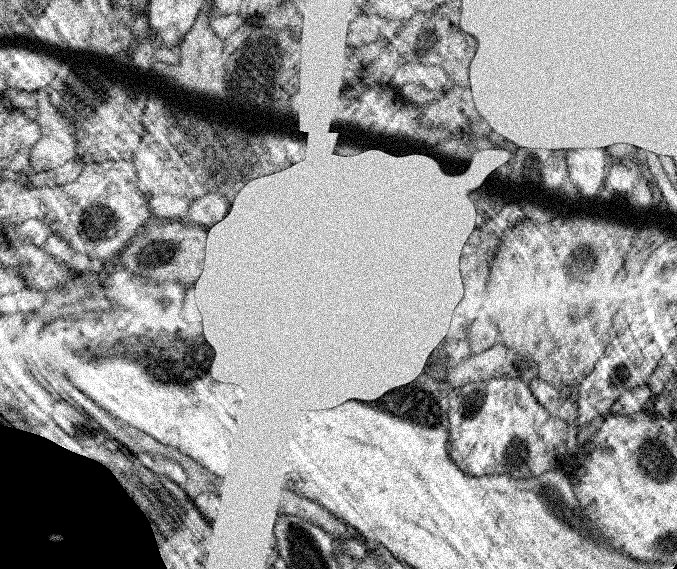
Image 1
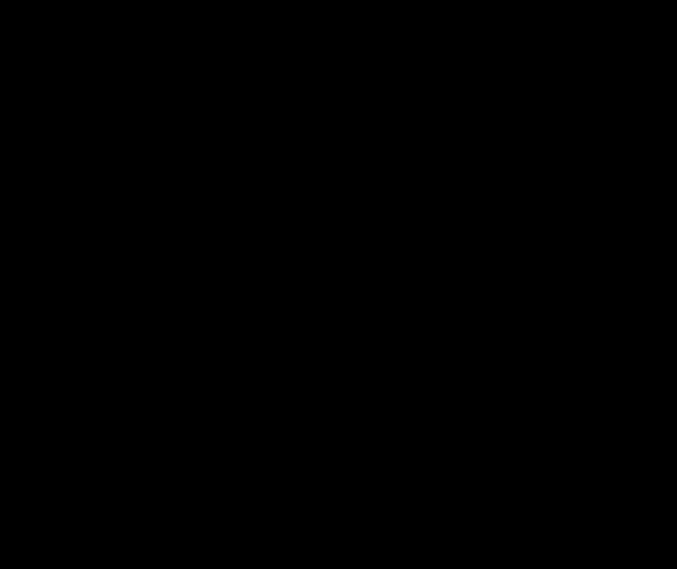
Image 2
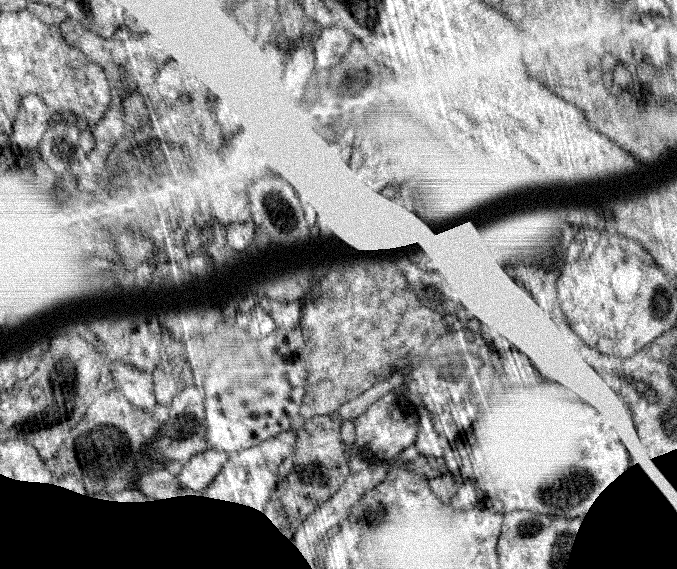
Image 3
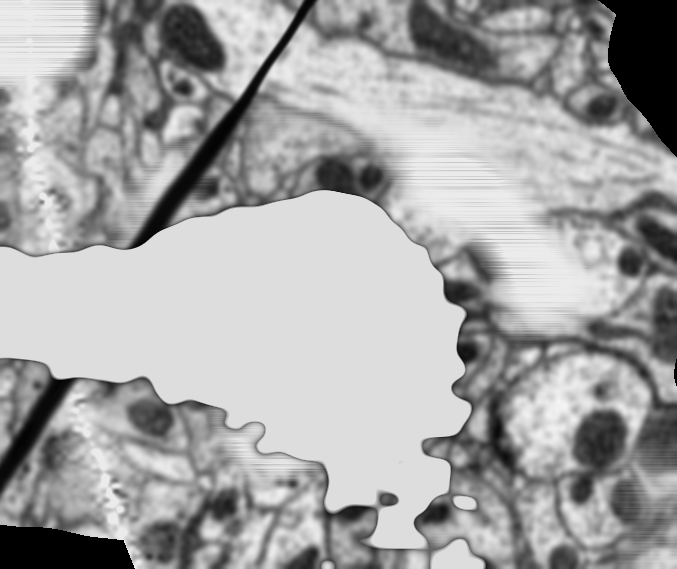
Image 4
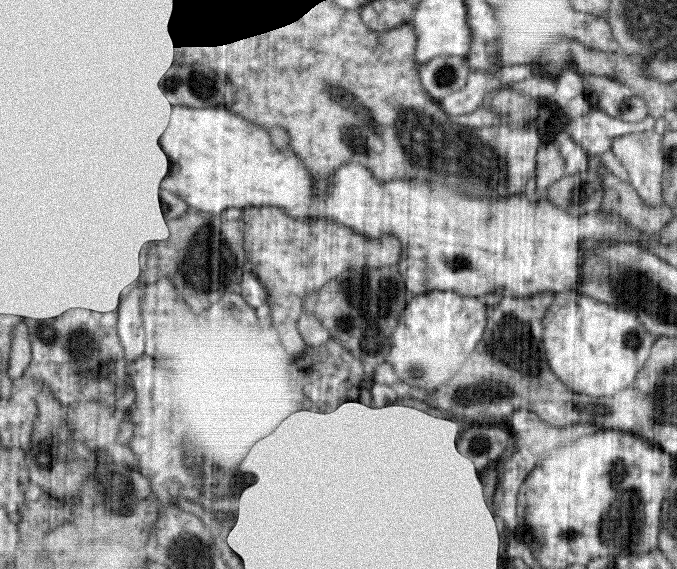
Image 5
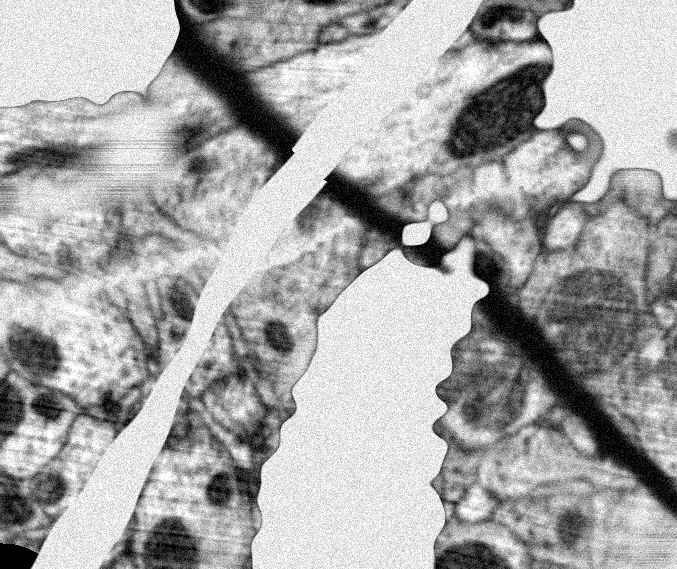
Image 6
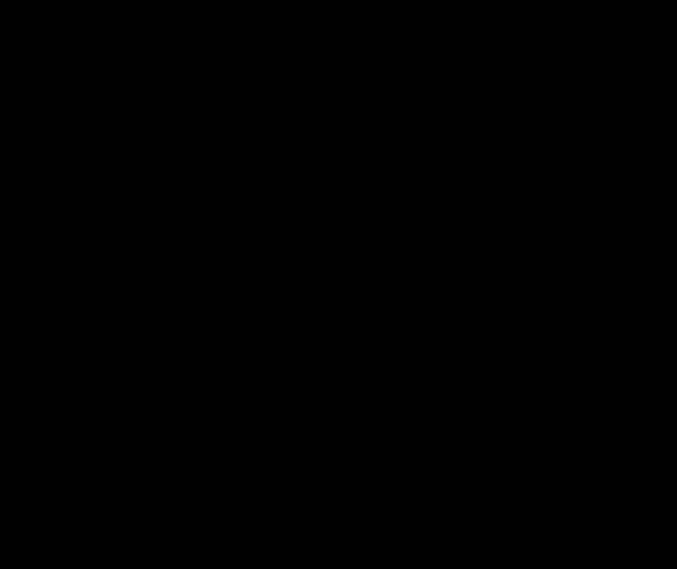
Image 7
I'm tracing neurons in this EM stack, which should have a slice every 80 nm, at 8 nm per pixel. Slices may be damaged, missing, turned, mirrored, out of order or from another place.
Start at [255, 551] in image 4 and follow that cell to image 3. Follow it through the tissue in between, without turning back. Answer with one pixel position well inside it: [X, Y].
[195, 474]

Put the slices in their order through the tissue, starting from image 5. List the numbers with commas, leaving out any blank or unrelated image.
5, 4, 3, 6, 1

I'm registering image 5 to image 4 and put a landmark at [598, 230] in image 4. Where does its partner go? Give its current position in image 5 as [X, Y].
[604, 304]

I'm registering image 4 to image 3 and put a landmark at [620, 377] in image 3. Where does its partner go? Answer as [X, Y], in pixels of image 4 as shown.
[619, 330]

